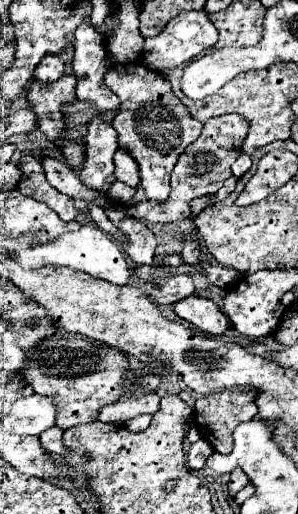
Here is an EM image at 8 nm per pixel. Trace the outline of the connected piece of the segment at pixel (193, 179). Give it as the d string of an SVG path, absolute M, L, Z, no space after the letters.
M220 115L220 117L212 117L204 123L202 135L190 143L184 153L178 157L178 163L172 169L172 193L170 197L160 205L156 201L142 201L134 207L128 207L128 215L136 217L136 219L148 219L152 223L174 223L174 221L182 221L182 219L190 219L190 201L196 197L206 197L216 193L222 183L232 175L230 167L232 163L240 157L240 149L242 143L248 135L248 119L244 119L242 115Z

